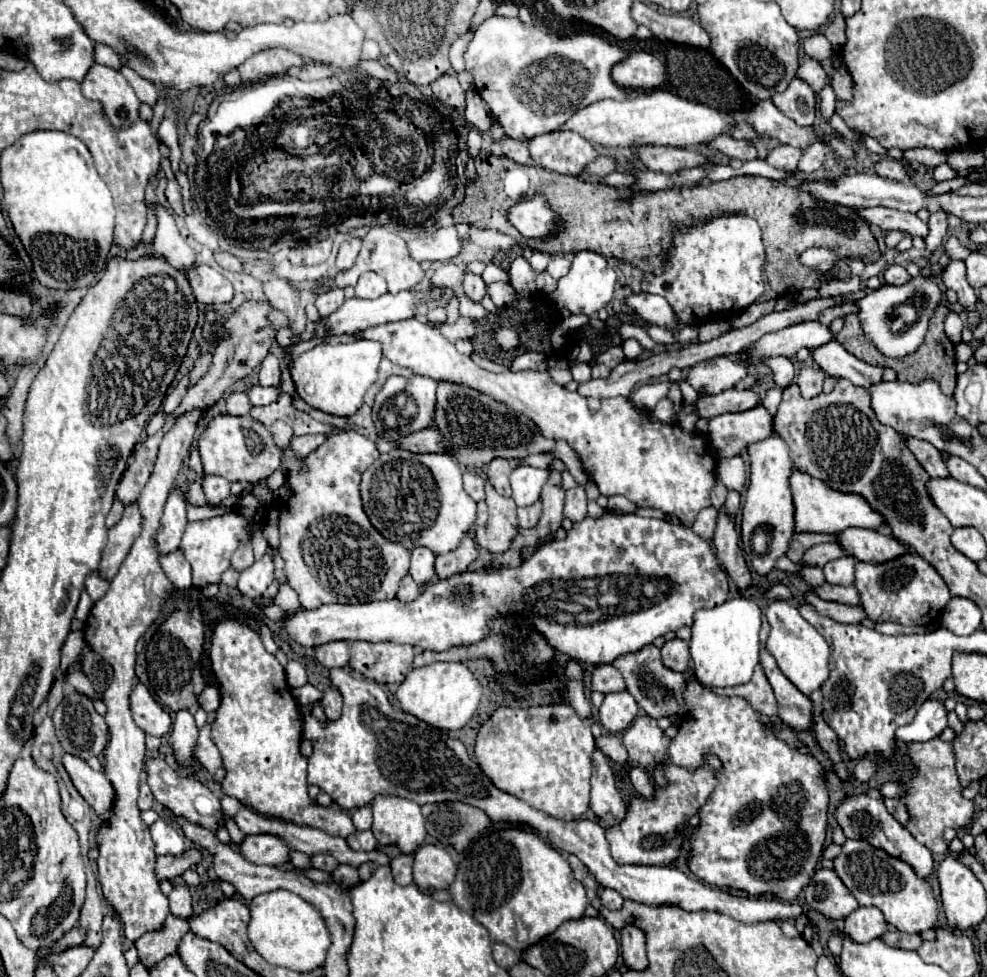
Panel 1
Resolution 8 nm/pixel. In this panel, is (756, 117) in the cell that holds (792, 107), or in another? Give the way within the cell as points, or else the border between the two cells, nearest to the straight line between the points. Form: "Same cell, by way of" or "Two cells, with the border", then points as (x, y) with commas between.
Two cells, with the border (771, 99), (774, 106), (782, 114), (790, 118), (790, 120), (796, 122), (798, 126), (812, 127)

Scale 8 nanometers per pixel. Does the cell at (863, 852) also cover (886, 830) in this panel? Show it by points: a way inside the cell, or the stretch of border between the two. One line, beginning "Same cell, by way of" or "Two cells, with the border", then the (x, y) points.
Two cells, with the border (847, 839), (865, 840), (868, 844), (872, 844), (874, 848), (882, 849), (890, 856), (906, 862), (908, 866), (912, 867), (918, 878), (929, 881)

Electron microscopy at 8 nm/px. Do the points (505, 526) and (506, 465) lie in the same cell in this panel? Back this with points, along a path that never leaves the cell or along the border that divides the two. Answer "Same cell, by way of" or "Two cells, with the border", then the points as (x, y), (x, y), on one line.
Two cells, with the border (483, 467), (496, 492), (502, 496), (511, 497)

